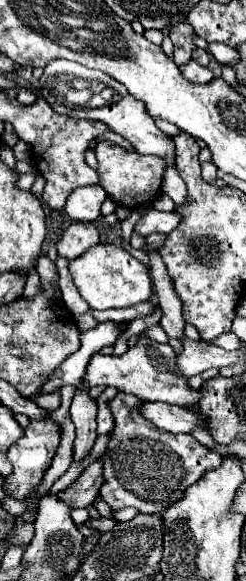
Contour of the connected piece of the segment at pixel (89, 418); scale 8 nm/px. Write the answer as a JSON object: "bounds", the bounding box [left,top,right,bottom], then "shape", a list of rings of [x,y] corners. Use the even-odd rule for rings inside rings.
{"bounds":[69,392,97,462],"shape":[[[87,392],[75,394],[71,408],[69,408],[69,414],[71,414],[71,420],[77,428],[77,436],[73,442],[73,462],[83,462],[85,456],[93,450],[93,444],[97,438],[97,432],[95,432],[97,404],[93,398],[89,398]]]}

